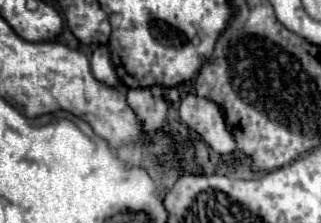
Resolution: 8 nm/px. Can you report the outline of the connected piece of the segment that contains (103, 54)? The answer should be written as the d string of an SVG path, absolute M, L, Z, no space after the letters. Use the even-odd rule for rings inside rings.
M101 45L101 47L97 47L93 51L91 69L93 69L95 79L101 81L101 83L105 83L105 85L113 86L120 83L115 68L111 65L111 59L109 59L109 49L105 45Z

